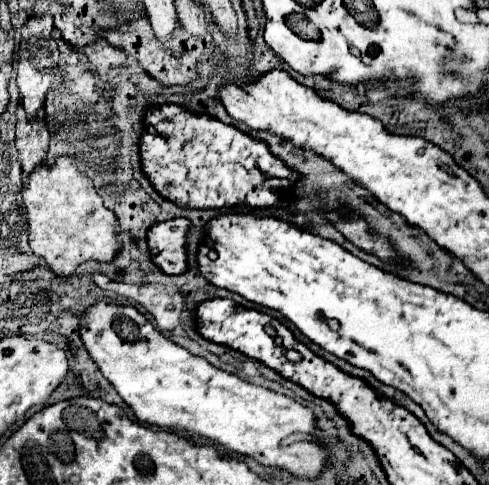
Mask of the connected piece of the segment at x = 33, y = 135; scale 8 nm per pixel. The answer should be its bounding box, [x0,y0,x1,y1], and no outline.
[16,104,50,174]

